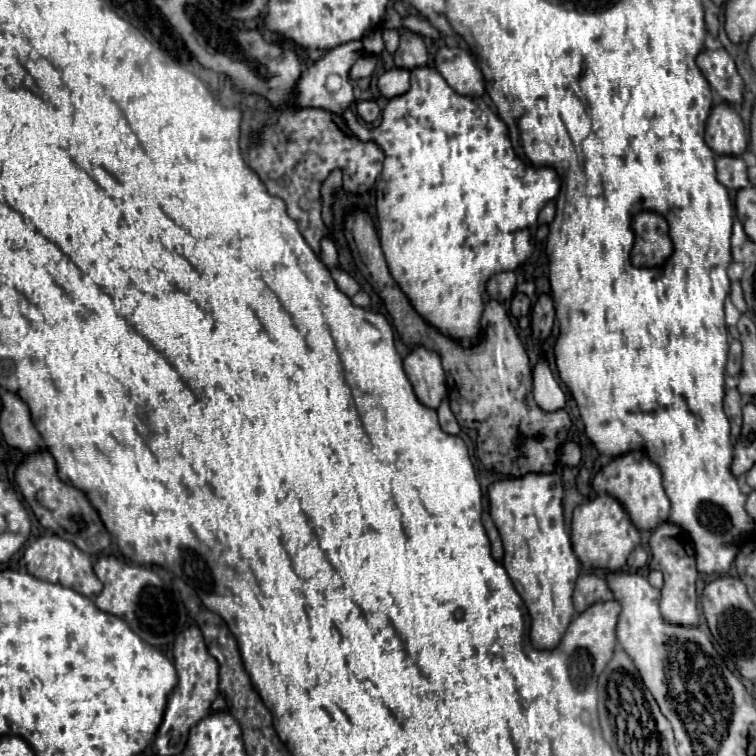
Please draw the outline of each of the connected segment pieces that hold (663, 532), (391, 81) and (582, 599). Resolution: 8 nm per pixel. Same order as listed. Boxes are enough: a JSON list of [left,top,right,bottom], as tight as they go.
[[650,524,698,626],[378,68,410,98],[574,572,614,614]]

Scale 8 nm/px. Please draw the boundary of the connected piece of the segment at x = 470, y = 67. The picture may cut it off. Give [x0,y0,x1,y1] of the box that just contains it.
[436,48,484,96]

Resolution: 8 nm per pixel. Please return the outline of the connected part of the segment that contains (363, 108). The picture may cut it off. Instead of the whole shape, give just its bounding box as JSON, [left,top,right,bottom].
[358,100,380,123]

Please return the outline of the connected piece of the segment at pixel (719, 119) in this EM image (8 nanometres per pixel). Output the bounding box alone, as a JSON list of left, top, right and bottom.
[706,102,746,156]

